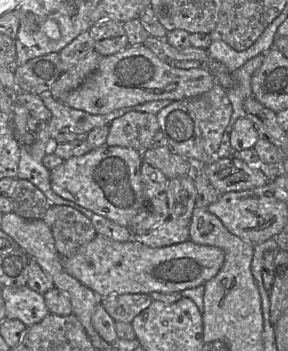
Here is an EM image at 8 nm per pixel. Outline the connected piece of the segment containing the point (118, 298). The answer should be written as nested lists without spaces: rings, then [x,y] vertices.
[[[119,294],[100,299],[100,304],[115,322],[131,323],[153,301],[147,294]]]

